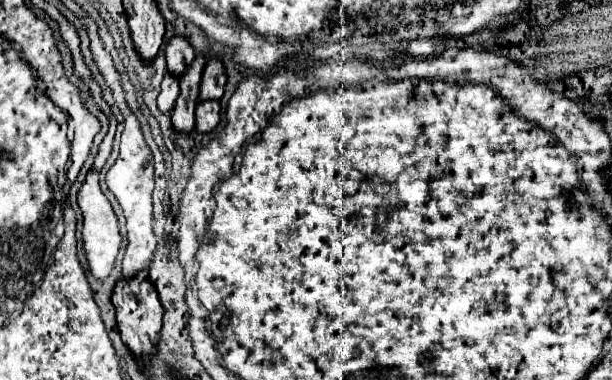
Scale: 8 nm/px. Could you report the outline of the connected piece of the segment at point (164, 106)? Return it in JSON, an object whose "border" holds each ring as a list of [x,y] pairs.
{"border":[[[167,73],[165,79],[163,79],[163,83],[161,83],[161,93],[157,97],[159,111],[163,115],[171,115],[171,109],[173,109],[177,97],[179,97],[179,81]]]}

